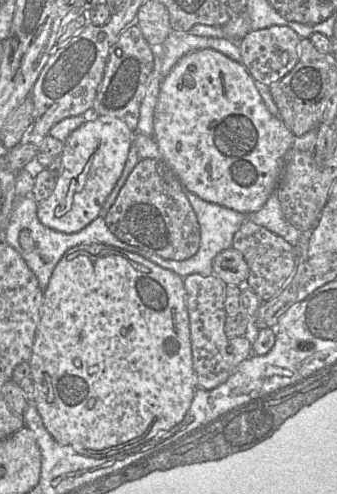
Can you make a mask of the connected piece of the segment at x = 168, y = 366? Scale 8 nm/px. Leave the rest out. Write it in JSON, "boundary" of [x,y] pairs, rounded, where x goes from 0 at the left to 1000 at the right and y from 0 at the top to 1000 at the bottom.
{"boundary":[[[273,492],[273,494],[243,494],[226,500],[205,504],[172,530],[163,540],[154,559],[148,563],[145,575],[131,585],[128,595],[128,615],[122,619],[122,644],[116,650],[116,658],[110,664],[110,678],[98,698],[95,719],[86,729],[89,745],[92,745],[92,765],[101,771],[104,779],[104,810],[101,818],[125,846],[131,862],[148,881],[178,899],[211,903],[226,915],[237,919],[249,919],[258,923],[291,923],[306,917],[350,917],[356,915],[350,907],[371,897],[386,895],[421,895],[421,893],[451,893],[457,885],[475,881],[496,881],[510,866],[528,860],[549,844],[570,810],[582,798],[585,787],[591,785],[582,771],[582,755],[573,743],[573,721],[570,721],[570,700],[567,700],[567,674],[564,674],[564,652],[561,652],[561,636],[552,615],[552,587],[546,581],[546,567],[525,553],[481,543],[466,534],[401,514],[395,510],[383,510],[365,506],[359,502],[347,502],[338,498],[303,494],[303,492]]]}

